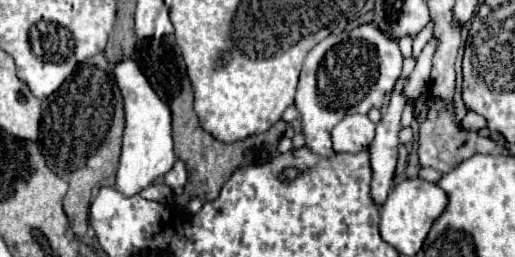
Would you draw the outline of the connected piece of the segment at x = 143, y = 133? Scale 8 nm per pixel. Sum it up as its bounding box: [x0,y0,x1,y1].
[113,59,177,197]

